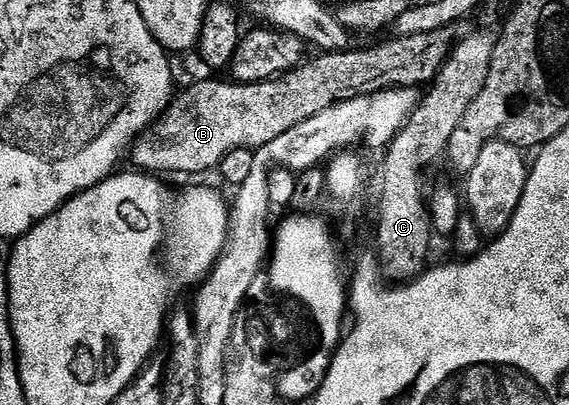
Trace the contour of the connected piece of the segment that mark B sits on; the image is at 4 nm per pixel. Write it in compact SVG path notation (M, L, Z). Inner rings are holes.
M453 27L441 28L440 30L432 30L428 34L408 34L407 36L395 35L394 40L386 40L383 44L374 44L371 48L349 48L342 52L324 52L320 57L312 59L310 62L305 61L303 64L294 68L292 71L286 73L284 77L274 77L273 80L265 80L264 83L246 83L239 84L232 80L228 82L220 82L218 80L202 80L199 84L191 86L187 92L179 91L171 100L170 105L166 107L166 111L163 112L161 118L154 124L153 128L142 133L137 140L134 141L132 147L128 152L128 160L131 160L135 164L135 169L141 170L146 174L162 174L158 172L206 172L209 170L217 169L220 161L223 160L224 155L231 153L234 149L248 149L254 151L266 144L269 144L278 135L284 134L287 130L292 130L292 127L296 126L299 122L304 122L307 118L312 118L314 114L320 113L322 110L326 110L328 106L339 104L342 101L350 101L352 98L367 96L368 94L378 93L382 89L390 88L413 88L421 87L431 83L438 72L441 70L441 66L447 59L451 49L456 43L456 35L454 36L455 29Z

